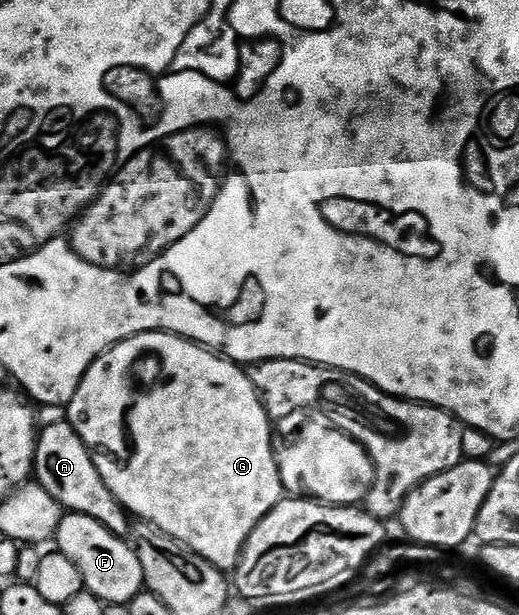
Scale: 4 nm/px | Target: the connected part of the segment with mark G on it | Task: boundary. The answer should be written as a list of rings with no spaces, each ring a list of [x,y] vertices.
[[[175,333],[129,337],[123,342],[122,351],[126,355],[140,355],[130,371],[134,391],[144,387],[146,379],[158,373],[158,361],[154,361],[152,357],[154,351],[176,351],[176,355],[184,351],[184,367],[188,369],[188,397],[184,397],[184,417],[176,425],[176,439],[112,439],[110,429],[102,429],[96,405],[92,401],[92,391],[96,389],[96,383],[102,383],[102,361],[99,357],[94,360],[92,367],[88,367],[84,379],[80,379],[80,387],[76,387],[76,395],[72,395],[70,404],[65,406],[66,420],[76,431],[76,435],[80,435],[84,447],[88,447],[93,468],[100,475],[100,479],[104,479],[104,487],[112,491],[114,498],[122,504],[122,508],[131,518],[139,517],[139,522],[164,531],[166,536],[173,541],[179,541],[217,569],[233,571],[260,519],[264,519],[264,515],[268,515],[272,507],[284,500],[276,445],[274,449],[274,441],[270,438],[272,418],[266,413],[262,400],[258,398],[249,372],[243,366],[205,349],[203,345],[177,337]]]

